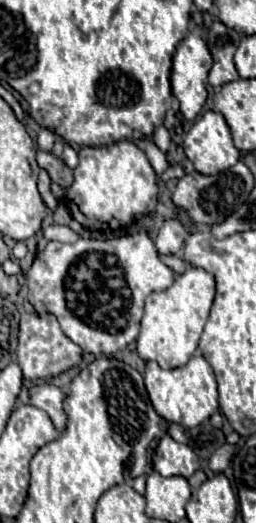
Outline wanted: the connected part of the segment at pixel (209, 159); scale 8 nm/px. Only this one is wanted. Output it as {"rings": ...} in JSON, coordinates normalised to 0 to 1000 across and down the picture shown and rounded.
{"rings":[[[809,210],[715,260],[715,283],[762,325],[785,333],[848,333],[902,321],[934,306],[934,287],[910,275],[902,249],[879,226]]]}

